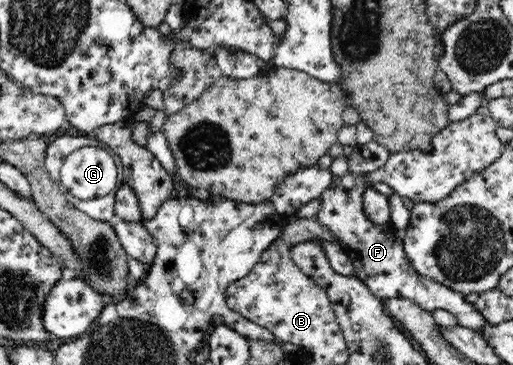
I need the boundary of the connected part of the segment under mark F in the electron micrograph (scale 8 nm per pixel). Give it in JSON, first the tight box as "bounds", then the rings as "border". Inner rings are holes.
{"bounds":[315,171,488,333],"border":[[[348,171],[344,177],[334,178],[332,185],[324,189],[322,195],[320,195],[321,206],[315,216],[320,224],[324,224],[326,229],[332,232],[332,235],[338,236],[336,241],[340,243],[342,249],[348,254],[350,260],[352,260],[354,277],[364,282],[370,292],[381,300],[404,297],[413,301],[416,305],[419,305],[424,311],[433,312],[434,310],[446,310],[458,318],[460,326],[482,333],[483,329],[488,325],[488,321],[484,319],[484,316],[479,311],[474,309],[473,305],[470,305],[465,300],[465,296],[445,285],[435,282],[426,275],[423,276],[418,273],[410,263],[410,260],[407,258],[406,252],[404,251],[402,235],[398,236],[396,231],[393,231],[391,227],[387,227],[387,224],[378,225],[377,223],[372,223],[368,217],[366,217],[366,214],[364,213],[363,193],[368,188],[372,188],[373,184],[368,187],[368,184],[364,182],[365,177],[366,174],[355,176]]]}

